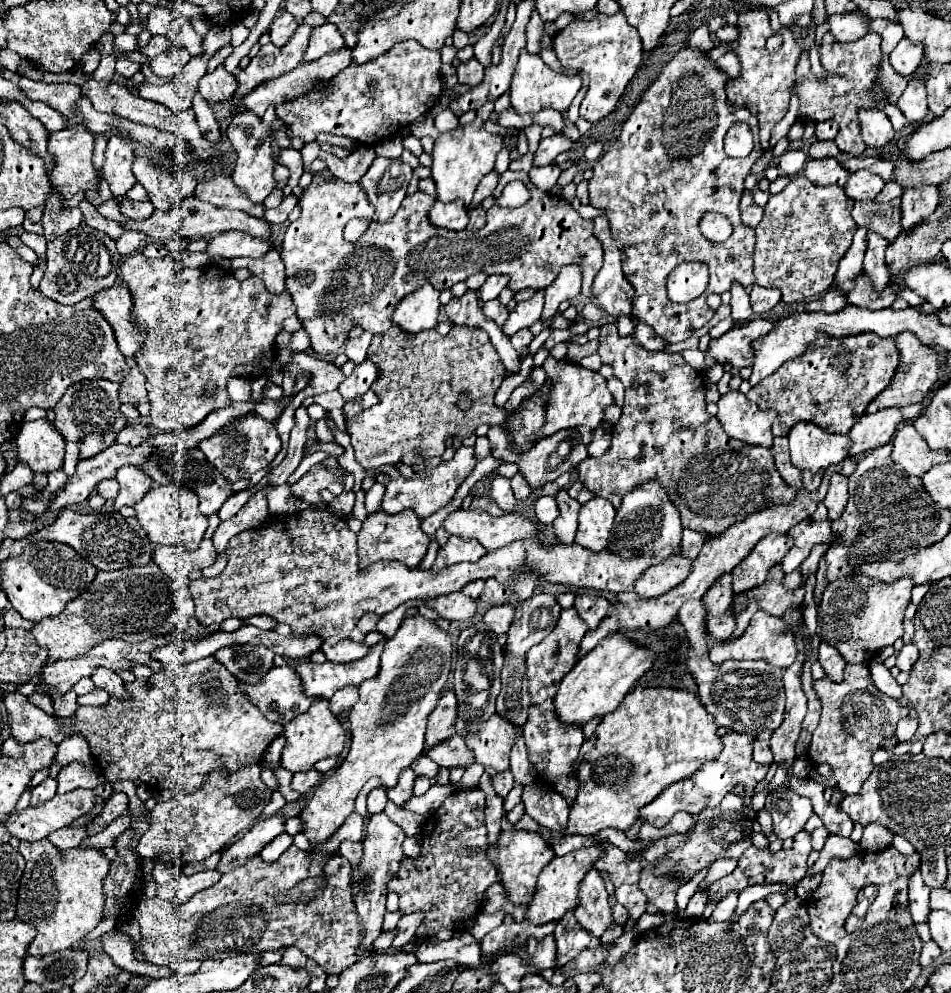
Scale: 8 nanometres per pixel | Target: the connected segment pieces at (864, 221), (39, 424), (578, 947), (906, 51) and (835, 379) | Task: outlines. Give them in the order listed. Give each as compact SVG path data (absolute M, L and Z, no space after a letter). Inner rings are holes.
M855 201L853 219L857 227L867 227L867 231L875 231L889 243L899 235L899 209L889 203L875 203L875 201Z
M47 417L37 419L21 425L17 435L17 451L19 461L25 461L35 473L51 473L63 465L65 439Z
M569 913L557 921L553 937L557 941L557 967L575 959L583 949L597 949L601 945L593 935L569 935Z
M901 39L897 43L897 47L891 51L891 65L899 75L911 75L917 65L923 59L923 47L921 45L913 45L907 39Z
M819 335L815 343L799 355L799 359L789 359L779 367L779 371L771 373L767 379L751 387L747 393L747 399L757 403L761 409L775 409L779 413L779 421L773 423L773 435L787 435L787 431L799 423L799 421L809 421L819 425L821 429L829 433L841 433L847 435L849 429L855 425L855 421L865 413L865 407L881 393L895 369L899 365L897 349L895 349L895 339L879 339L879 335L847 335L847 339L827 339L827 335Z

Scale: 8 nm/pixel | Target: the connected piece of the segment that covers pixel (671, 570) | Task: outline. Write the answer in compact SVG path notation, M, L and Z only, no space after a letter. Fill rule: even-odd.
M681 555L663 559L657 565L651 565L649 571L643 571L641 579L635 581L635 593L639 597L659 597L679 585L691 569L691 561Z

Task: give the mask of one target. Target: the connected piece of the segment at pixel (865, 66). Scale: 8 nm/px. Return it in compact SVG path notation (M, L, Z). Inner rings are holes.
M825 33L821 41L821 59L825 67L825 79L817 81L815 75L807 75L799 85L795 85L795 91L799 93L799 119L835 119L839 123L839 135L835 137L837 147L843 153L859 155L865 151L865 143L859 133L859 119L857 109L859 107L875 107L875 103L883 97L871 97L871 85L877 77L881 49L879 49L881 37L877 33L867 33L863 39L857 39L855 43L841 43L831 33ZM835 63L835 65L833 65Z

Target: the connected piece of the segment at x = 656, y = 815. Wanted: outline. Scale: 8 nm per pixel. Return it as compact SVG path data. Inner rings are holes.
M747 733L725 735L721 755L713 761L707 761L699 771L695 771L695 775L691 775L691 779L683 779L683 781L667 787L667 791L663 791L663 795L659 795L659 799L655 799L647 807L643 807L643 811L639 813L639 821L651 823L653 827L665 827L671 821L671 817L679 811L685 811L685 813L695 817L695 815L699 815L699 811L705 811L705 807L717 807L721 803L721 799L737 783L741 783L745 787L745 805L751 807L753 787L769 771L769 765L759 765L753 761L751 751L753 751L753 737L751 735L747 735Z

